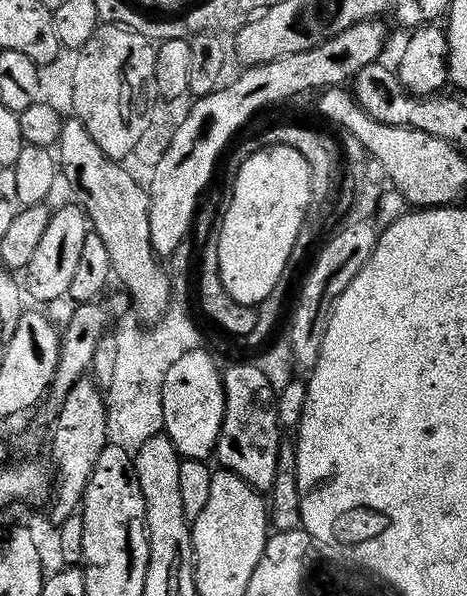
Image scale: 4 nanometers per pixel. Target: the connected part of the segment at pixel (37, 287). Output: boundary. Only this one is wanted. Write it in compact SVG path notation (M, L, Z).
M80 205L65 206L62 210L54 209L49 215L47 232L43 232L43 240L39 240L39 248L35 248L35 256L31 256L31 264L23 272L24 289L37 302L57 302L64 299L71 288L71 280L79 265L79 256L83 252L83 244L91 232L87 215Z

